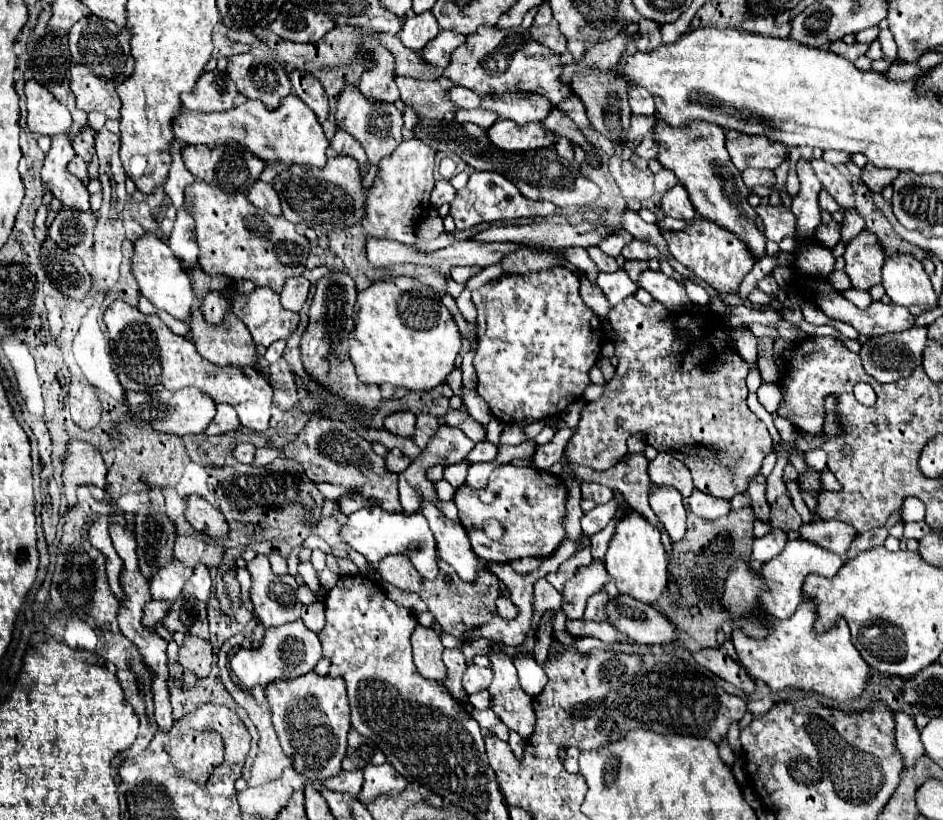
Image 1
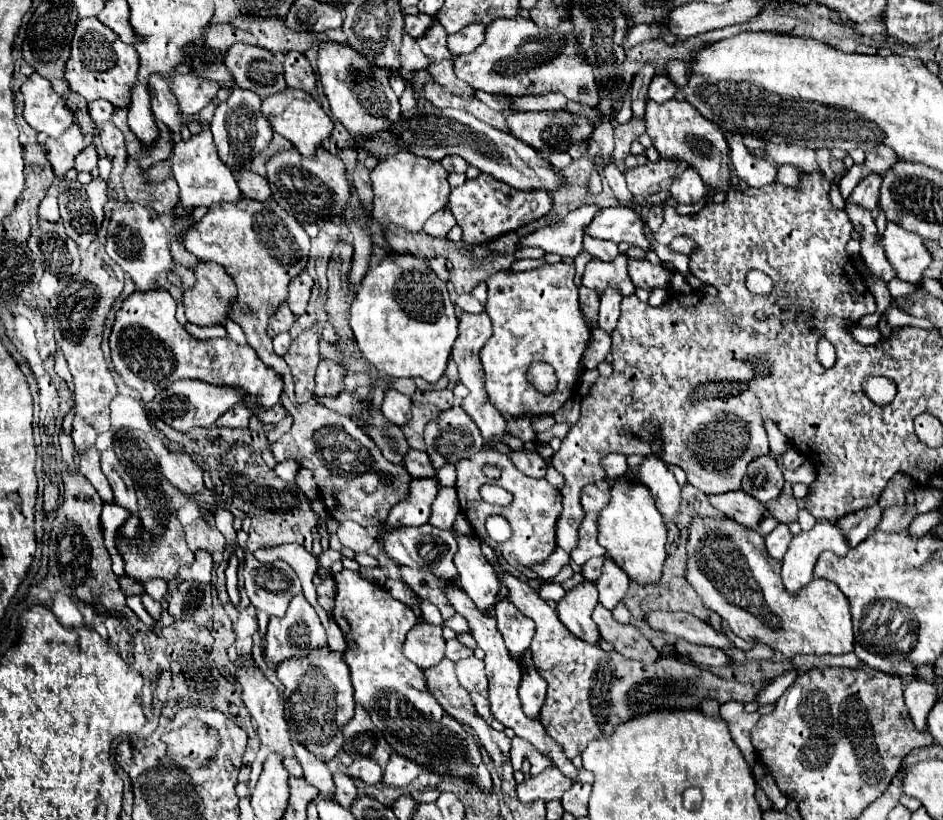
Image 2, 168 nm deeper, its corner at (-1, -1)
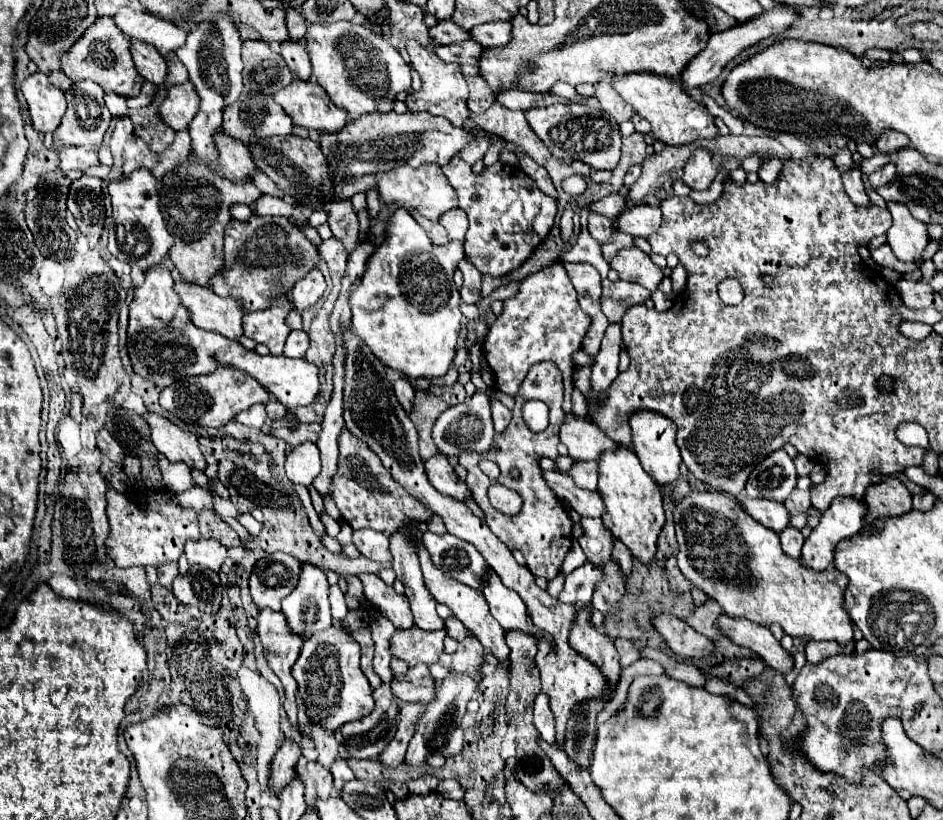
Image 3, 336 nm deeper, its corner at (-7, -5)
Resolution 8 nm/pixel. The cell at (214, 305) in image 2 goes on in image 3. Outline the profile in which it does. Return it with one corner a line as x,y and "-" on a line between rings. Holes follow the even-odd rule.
193,156
179,164
177,170
165,174
161,182
159,208
167,222
167,230
173,234
169,260
189,282
209,286
211,276
221,268
223,230
233,220
229,208
235,202
255,204
263,192
253,182
229,182
227,178
221,178
203,162
195,162

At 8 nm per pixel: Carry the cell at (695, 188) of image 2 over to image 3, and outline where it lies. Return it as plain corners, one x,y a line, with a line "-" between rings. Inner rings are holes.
695,148
683,172
683,182
687,186
693,190
707,190
717,174
717,168
713,166
713,154
707,148

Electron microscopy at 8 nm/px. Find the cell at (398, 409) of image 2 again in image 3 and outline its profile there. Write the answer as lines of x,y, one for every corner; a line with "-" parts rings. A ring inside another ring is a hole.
399,378
393,382
393,388
395,388
395,396
401,402
401,406
409,410
409,406
413,404
413,394
415,394
415,388
411,386
411,382
407,378

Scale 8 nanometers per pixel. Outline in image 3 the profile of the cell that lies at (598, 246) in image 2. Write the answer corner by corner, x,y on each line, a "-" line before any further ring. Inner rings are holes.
587,204
587,208
589,208
589,234
591,234
597,242
605,244
605,242
611,238
611,234
615,232
615,226
613,226
611,218
607,218
607,216
591,210
589,204

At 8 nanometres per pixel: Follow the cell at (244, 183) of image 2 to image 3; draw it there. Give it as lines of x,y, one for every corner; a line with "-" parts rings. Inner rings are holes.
217,132
215,138
215,148
219,152
219,172
223,178
231,182
249,182
249,178
255,174
255,164
249,154
249,148
227,136
225,132

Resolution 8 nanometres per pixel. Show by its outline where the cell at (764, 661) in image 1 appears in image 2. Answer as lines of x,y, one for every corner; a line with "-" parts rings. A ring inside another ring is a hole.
697,516
689,526
687,552
687,582
691,582
703,604
717,612
739,638
767,644
787,660
797,654
835,656
853,652
851,606
841,590
833,582
813,578
799,594
787,594
779,578
781,562
771,560
763,538
755,530
747,530
735,520

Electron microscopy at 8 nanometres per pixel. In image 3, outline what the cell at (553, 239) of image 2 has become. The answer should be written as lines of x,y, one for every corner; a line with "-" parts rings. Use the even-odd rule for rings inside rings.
611,194
607,198
601,198
599,202
593,202
593,208
599,214
605,214
607,218
615,218
623,206
625,206
625,198
621,194

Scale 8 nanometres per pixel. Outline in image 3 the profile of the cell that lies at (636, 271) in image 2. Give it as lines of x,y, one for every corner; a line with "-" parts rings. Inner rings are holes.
637,246
619,250
613,256
613,260
609,262
609,266
613,270
617,270
621,280
641,284
649,292
655,292
659,282
661,282
661,278
663,278
663,270
657,268
651,262
651,258
645,252
641,252

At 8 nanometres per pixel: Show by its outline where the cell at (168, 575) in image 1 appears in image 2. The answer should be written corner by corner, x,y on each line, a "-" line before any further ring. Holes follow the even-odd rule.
171,516
169,518
169,526
167,530
163,532
163,536
159,536
155,540
155,544
151,546
149,544
151,536
147,532
143,532
143,546
141,548
133,548
125,542
119,542
117,548
125,560
125,574
139,580
139,582
147,582
147,580
153,580
153,578
163,578
165,582
171,582
171,580
177,580
177,572
179,572
179,566
187,566
195,560
195,554
187,548
185,544
185,534
183,534
183,526
179,524
177,516

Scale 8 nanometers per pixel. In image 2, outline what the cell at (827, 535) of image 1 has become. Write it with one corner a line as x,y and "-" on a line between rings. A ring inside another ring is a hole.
873,506
871,510
861,510
855,514
847,514
847,518
839,518
837,528
843,532
847,544
855,548
859,542
863,542
869,534
875,532
875,526
879,524
883,510
879,506

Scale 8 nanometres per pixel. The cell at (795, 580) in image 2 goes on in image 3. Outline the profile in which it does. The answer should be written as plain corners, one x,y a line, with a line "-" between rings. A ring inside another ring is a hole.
847,496
847,498
835,498
831,502
831,506
821,514
821,522
817,524
817,528
813,528
811,536
805,540
803,544
803,564
821,572
825,570
827,566
833,564
833,558
835,558
835,548
841,540
847,540
847,538
853,538
855,534
859,534
863,528
865,528
865,514
867,514
867,502
865,498
853,498
853,496

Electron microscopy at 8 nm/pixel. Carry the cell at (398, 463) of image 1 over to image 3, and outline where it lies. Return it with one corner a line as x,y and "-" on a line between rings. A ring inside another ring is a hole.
435,454
433,458
425,460
425,472
429,476
429,482
441,494
447,494
447,496
451,496
451,498
455,498
459,502
465,502
467,498
473,498
467,482
459,480
453,466
449,464
449,460
443,454

